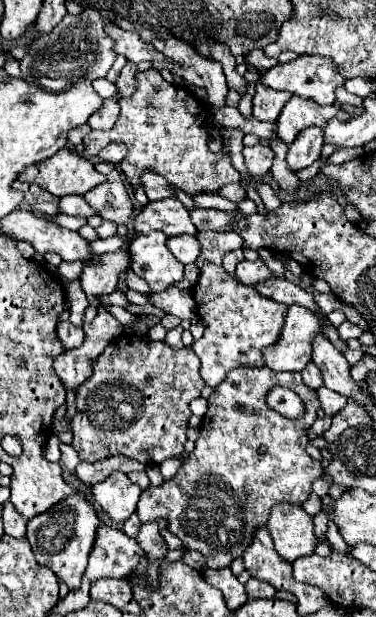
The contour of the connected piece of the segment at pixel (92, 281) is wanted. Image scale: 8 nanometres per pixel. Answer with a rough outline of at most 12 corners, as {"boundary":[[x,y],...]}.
{"boundary":[[130,252],[98,254],[80,282],[90,304],[116,290]]}

